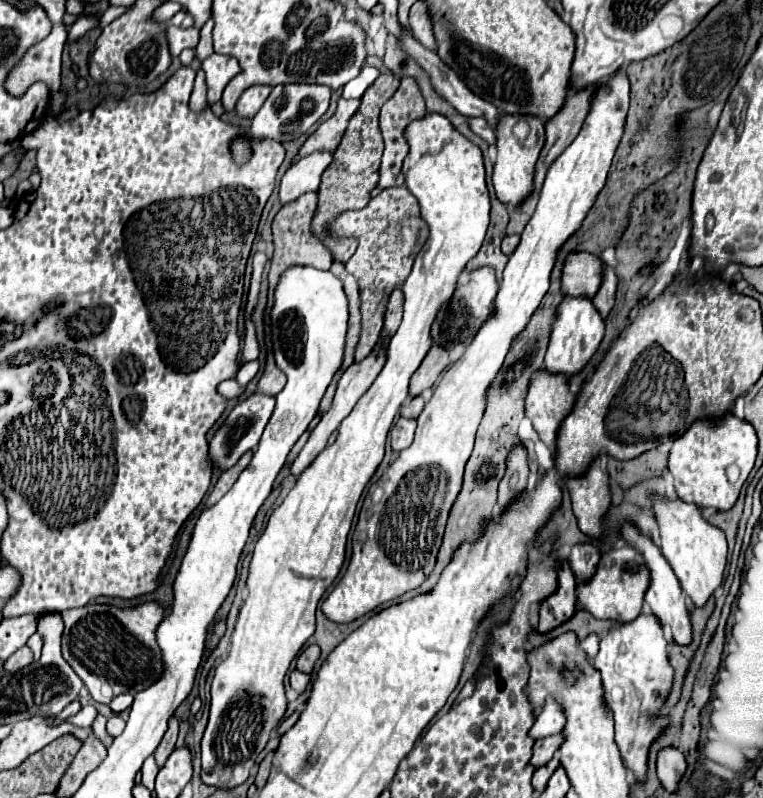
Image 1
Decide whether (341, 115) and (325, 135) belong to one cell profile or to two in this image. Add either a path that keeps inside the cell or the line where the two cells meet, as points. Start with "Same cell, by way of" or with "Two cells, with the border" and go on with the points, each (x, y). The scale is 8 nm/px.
Same cell, by way of (339, 126)

